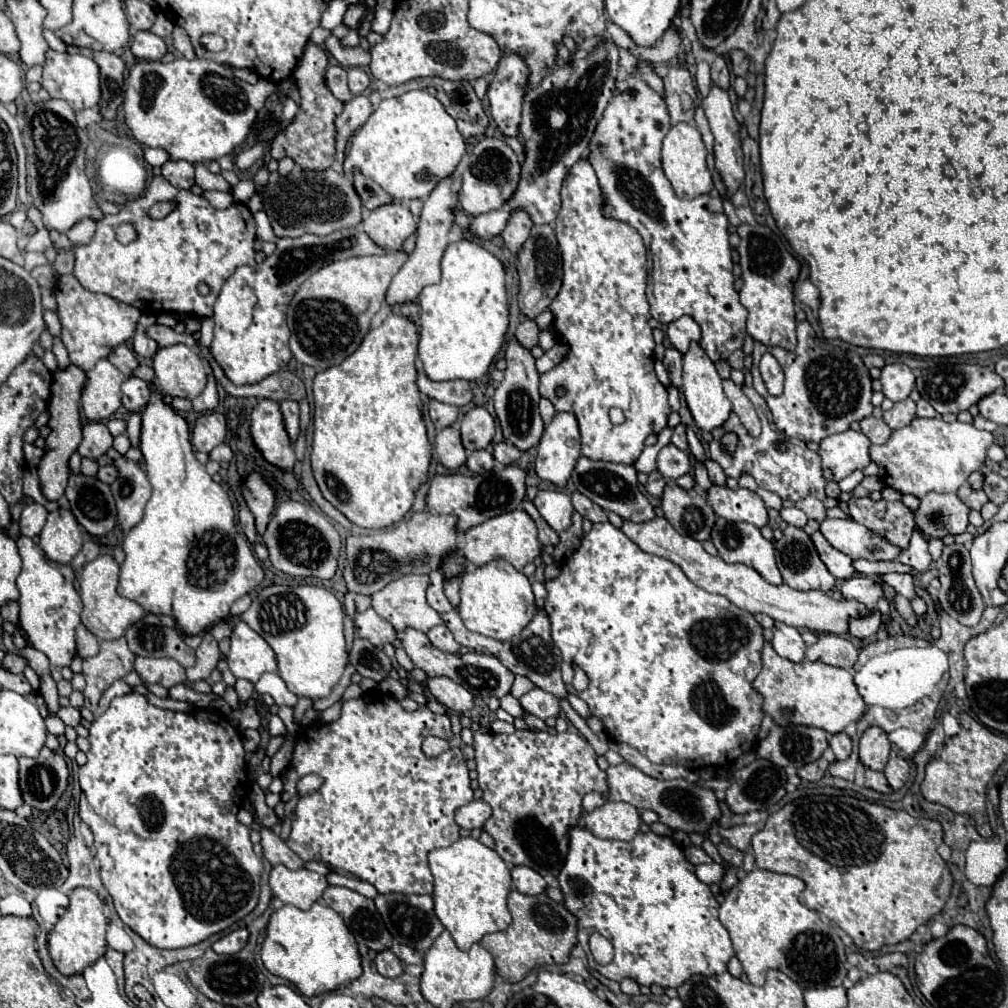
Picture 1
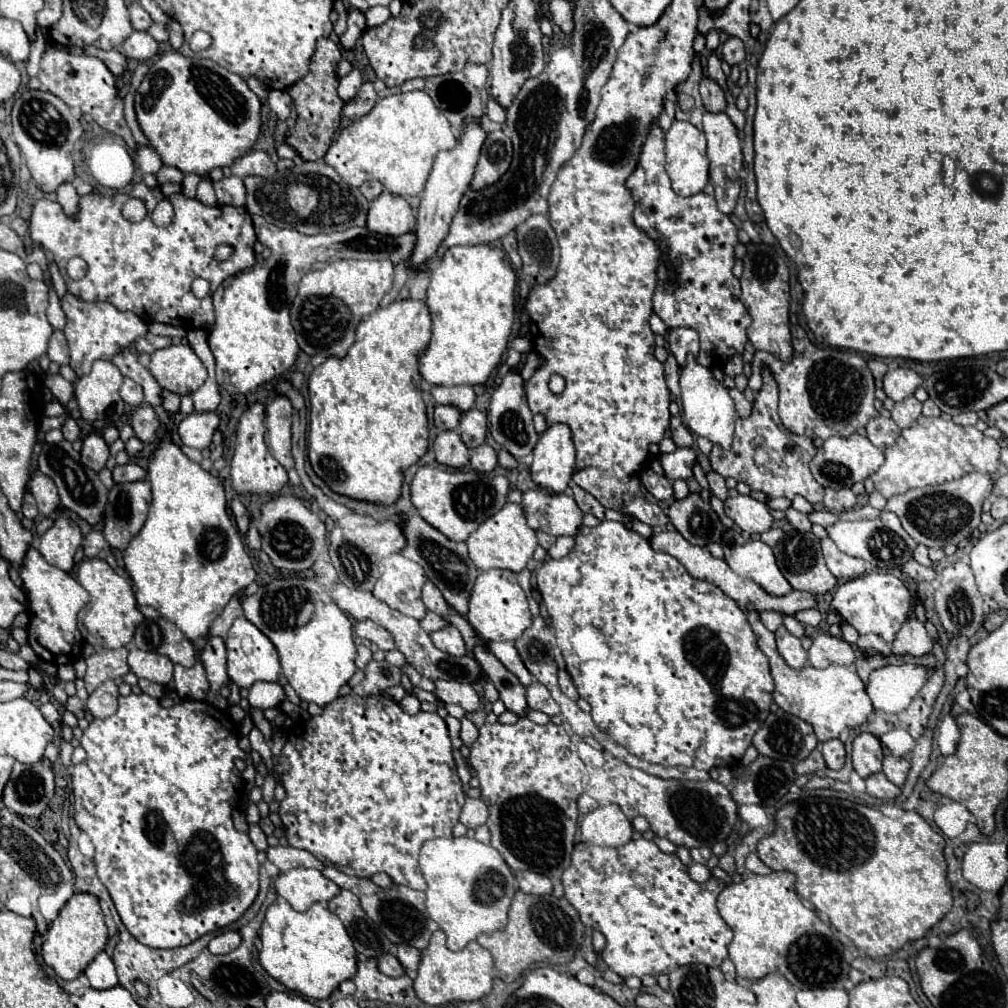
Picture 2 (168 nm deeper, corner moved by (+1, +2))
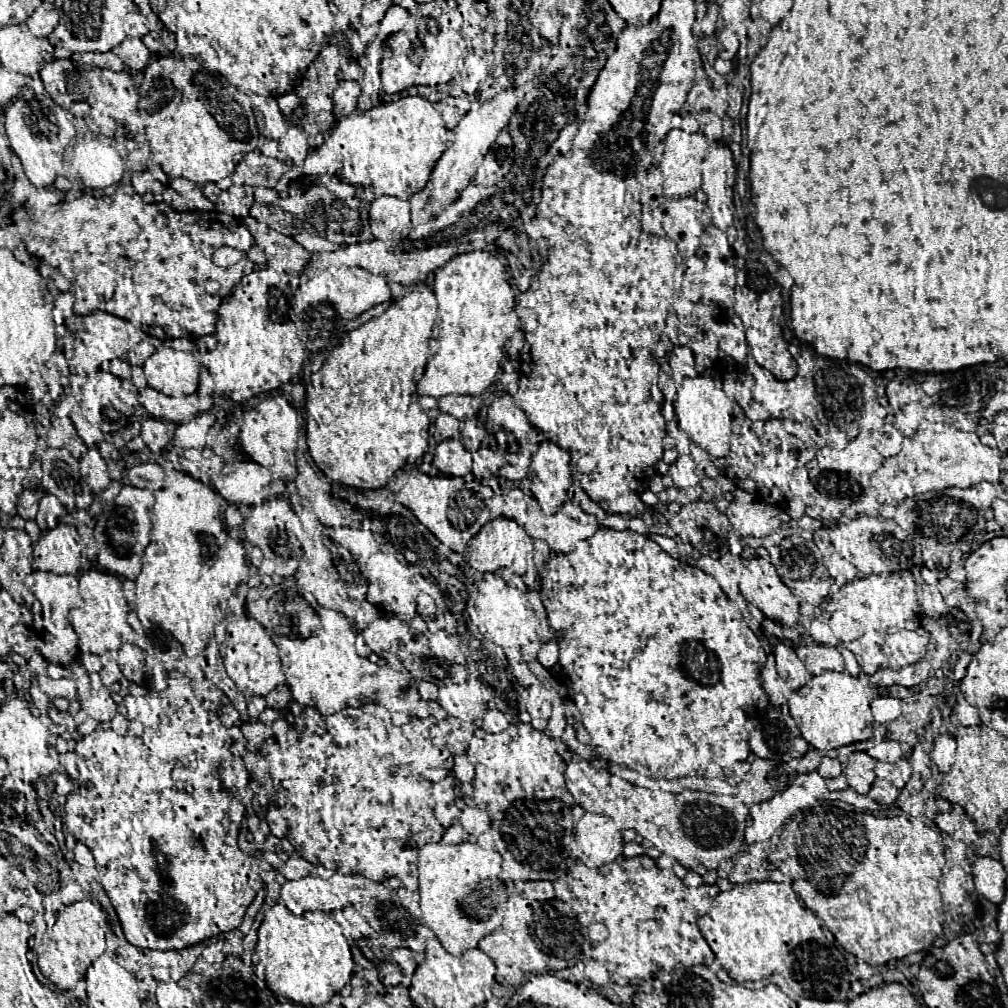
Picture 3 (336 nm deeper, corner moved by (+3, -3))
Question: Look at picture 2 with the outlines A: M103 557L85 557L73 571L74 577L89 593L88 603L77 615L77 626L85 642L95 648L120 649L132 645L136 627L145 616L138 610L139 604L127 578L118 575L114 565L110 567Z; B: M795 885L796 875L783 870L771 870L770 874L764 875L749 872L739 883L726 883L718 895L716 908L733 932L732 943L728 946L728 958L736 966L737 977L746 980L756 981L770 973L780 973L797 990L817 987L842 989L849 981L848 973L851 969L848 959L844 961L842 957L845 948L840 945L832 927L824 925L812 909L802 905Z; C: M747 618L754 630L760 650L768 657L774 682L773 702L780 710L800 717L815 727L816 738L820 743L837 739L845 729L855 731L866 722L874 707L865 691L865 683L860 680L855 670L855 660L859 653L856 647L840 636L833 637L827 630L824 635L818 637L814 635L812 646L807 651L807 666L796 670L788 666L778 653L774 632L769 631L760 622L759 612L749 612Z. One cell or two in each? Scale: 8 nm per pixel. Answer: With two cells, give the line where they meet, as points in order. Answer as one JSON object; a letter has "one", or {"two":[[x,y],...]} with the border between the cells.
{"A":"one","B":"one","C":{"two":[[808,663],[819,668],[824,668],[828,664],[833,663],[854,664]]}}

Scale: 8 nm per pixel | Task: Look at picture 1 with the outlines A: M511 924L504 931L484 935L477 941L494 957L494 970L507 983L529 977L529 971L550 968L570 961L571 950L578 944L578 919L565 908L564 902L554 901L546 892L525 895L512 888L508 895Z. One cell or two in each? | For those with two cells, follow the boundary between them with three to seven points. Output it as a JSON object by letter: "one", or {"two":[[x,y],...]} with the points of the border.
{"A":"one"}

